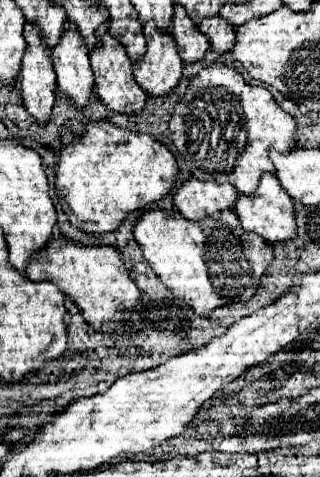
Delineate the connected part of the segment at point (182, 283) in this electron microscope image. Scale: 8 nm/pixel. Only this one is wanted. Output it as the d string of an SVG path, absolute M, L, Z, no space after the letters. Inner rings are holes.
M175 209L145 211L133 225L133 237L155 275L197 315L209 315L221 305L253 297L259 279L273 261L273 247L257 233L241 229L231 209L203 221L189 221ZM213 239L217 241L213 243ZM221 239L231 243L221 243Z

